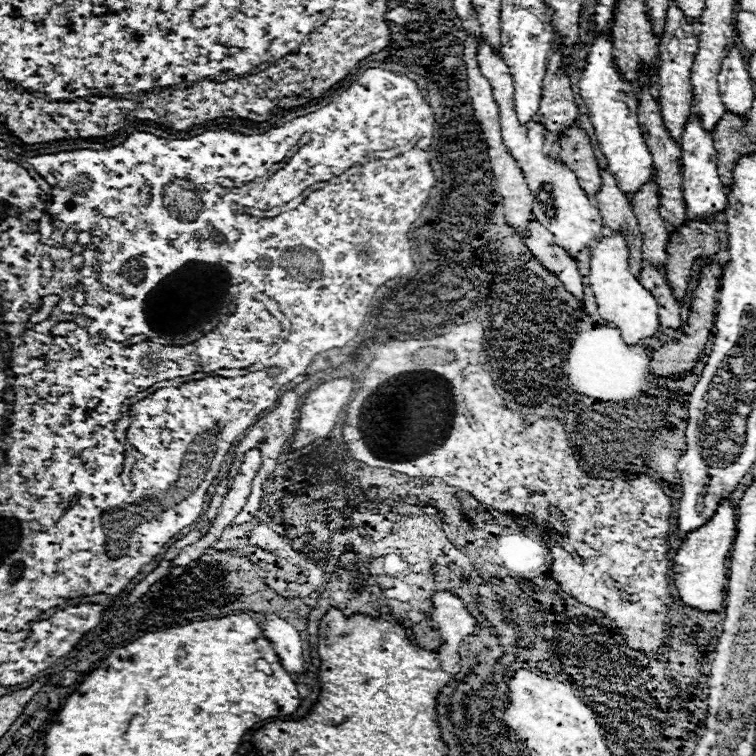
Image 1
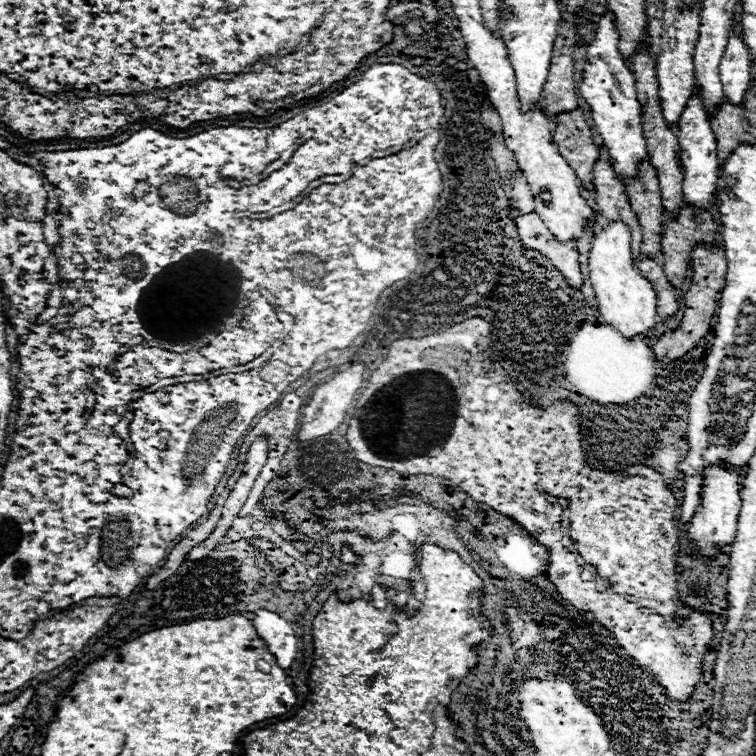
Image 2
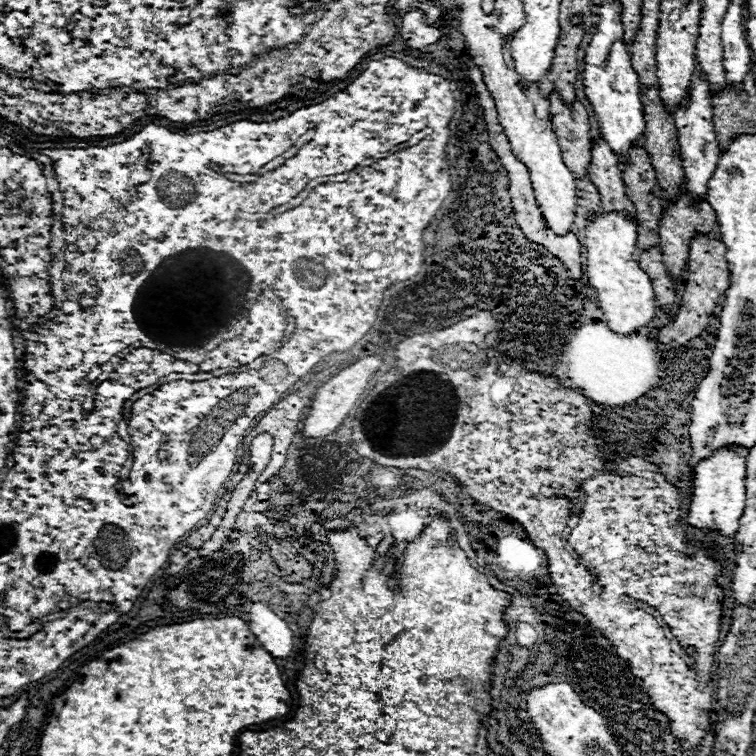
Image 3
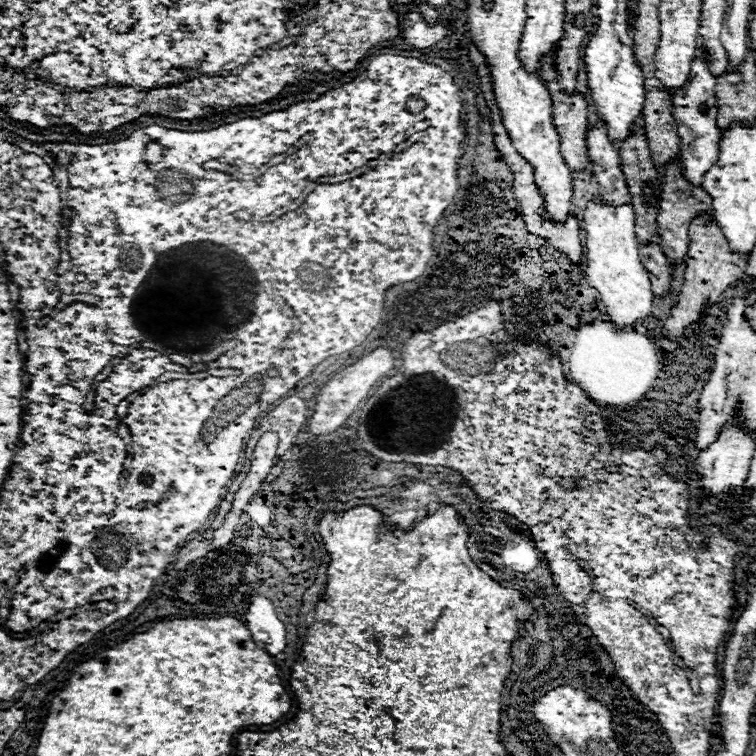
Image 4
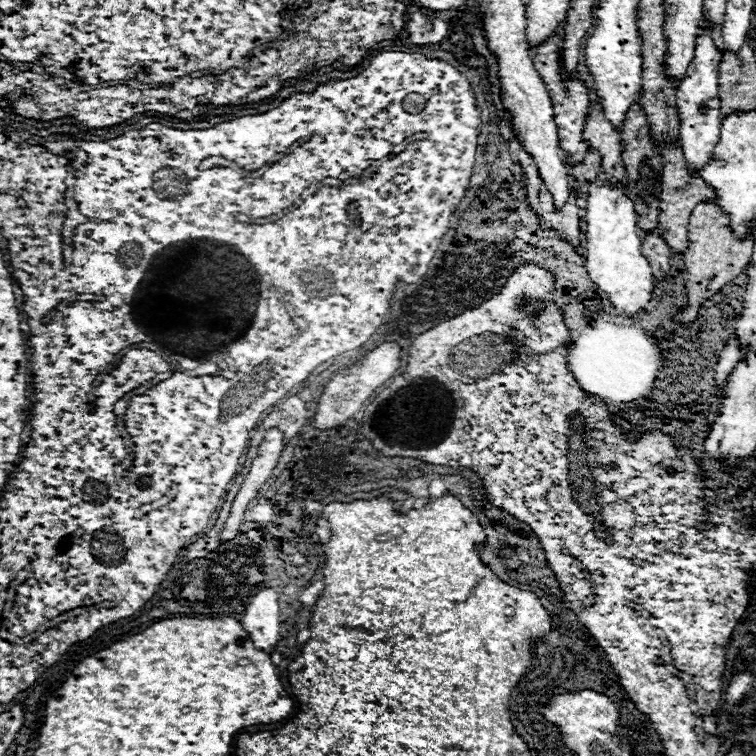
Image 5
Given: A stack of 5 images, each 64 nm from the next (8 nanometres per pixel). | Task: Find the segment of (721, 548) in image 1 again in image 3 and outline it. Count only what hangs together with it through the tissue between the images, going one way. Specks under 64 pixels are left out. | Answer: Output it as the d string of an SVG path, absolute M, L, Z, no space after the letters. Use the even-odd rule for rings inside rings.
M744 446L718 448L712 456L700 460L694 468L694 498L688 522L696 528L720 530L726 536L736 534L738 520L744 510L744 480L746 480L746 460L750 450Z

